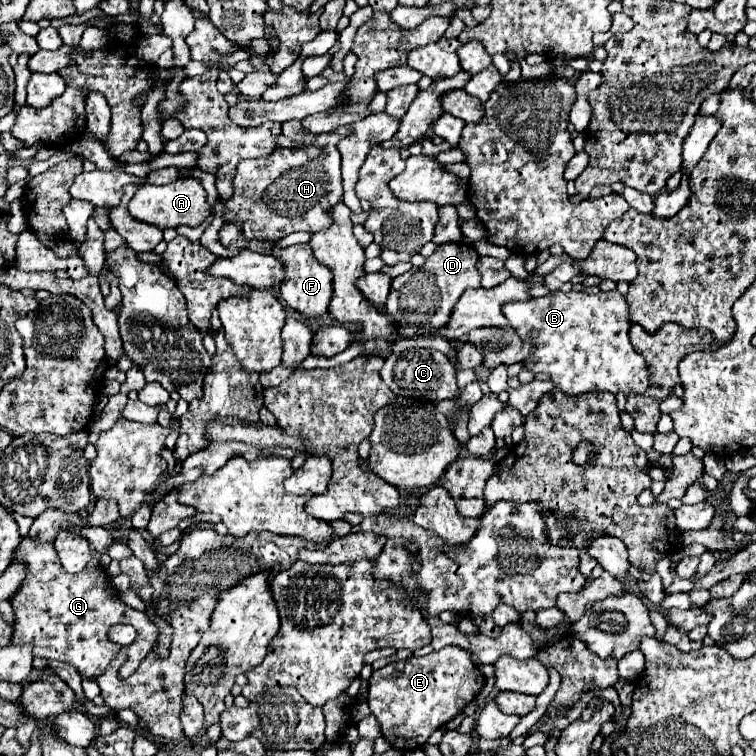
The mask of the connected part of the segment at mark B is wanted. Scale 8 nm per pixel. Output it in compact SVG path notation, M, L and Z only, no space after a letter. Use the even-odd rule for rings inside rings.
M554 292L550 296L542 296L542 298L532 298L532 300L526 300L526 302L512 302L512 304L506 304L504 306L504 316L508 316L508 324L512 328L516 328L516 332L520 332L520 336L528 338L532 336L534 340L534 350L532 350L532 356L528 356L528 360L524 360L524 368L526 370L532 370L534 374L538 372L546 372L550 374L550 380L554 384L554 388L562 390L566 396L580 396L580 394L586 394L586 392L594 392L594 390L606 390L606 392L624 392L626 396L628 394L644 394L648 388L650 388L650 370L648 370L648 364L646 360L632 348L630 344L630 336L628 336L628 330L630 330L630 316L628 316L628 302L626 298L620 296L620 292L598 292L598 294L586 294L586 292Z

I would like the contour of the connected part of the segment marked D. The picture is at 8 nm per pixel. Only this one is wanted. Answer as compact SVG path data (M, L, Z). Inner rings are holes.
M464 242L442 244L434 250L432 256L426 258L426 264L422 268L412 268L394 278L386 300L386 314L392 318L398 334L402 338L420 338L432 336L434 332L448 326L452 308L462 296L462 292L466 288L480 288L480 274L476 270L476 262L478 254L472 246Z

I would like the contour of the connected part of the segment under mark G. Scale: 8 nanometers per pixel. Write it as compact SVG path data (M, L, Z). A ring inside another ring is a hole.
M22 538L20 548L16 548L14 558L28 564L28 574L16 596L10 600L16 610L16 626L12 636L14 644L32 644L34 656L68 662L78 668L84 678L104 674L116 654L128 656L120 668L120 678L128 678L138 668L140 660L154 646L158 628L146 612L138 612L118 600L118 592L102 568L88 568L88 572L70 574L60 566L58 552L52 544L36 544L26 538ZM112 624L136 626L136 646L118 646L110 642L108 628Z

